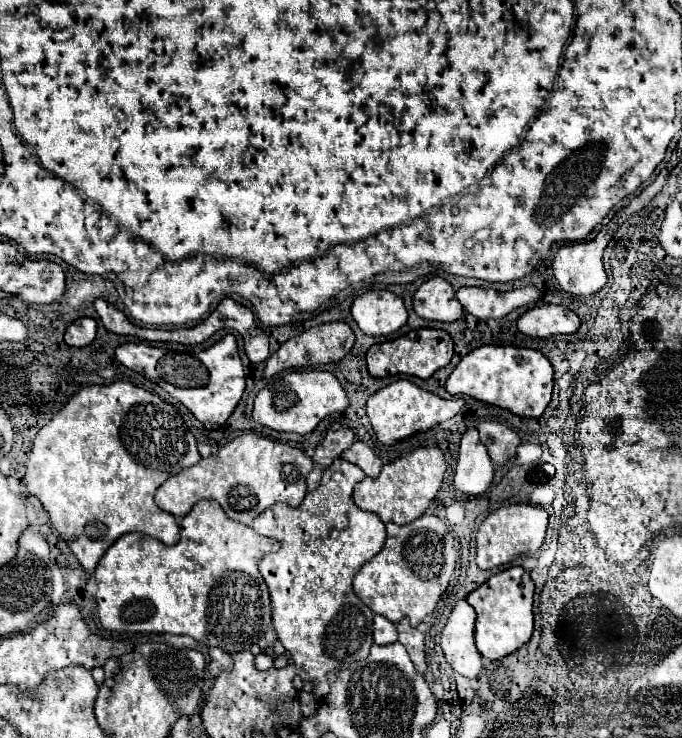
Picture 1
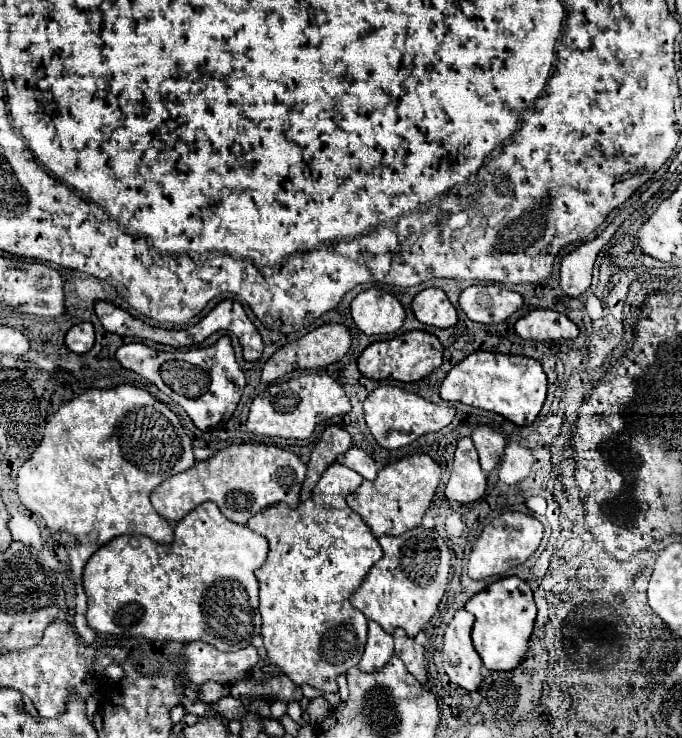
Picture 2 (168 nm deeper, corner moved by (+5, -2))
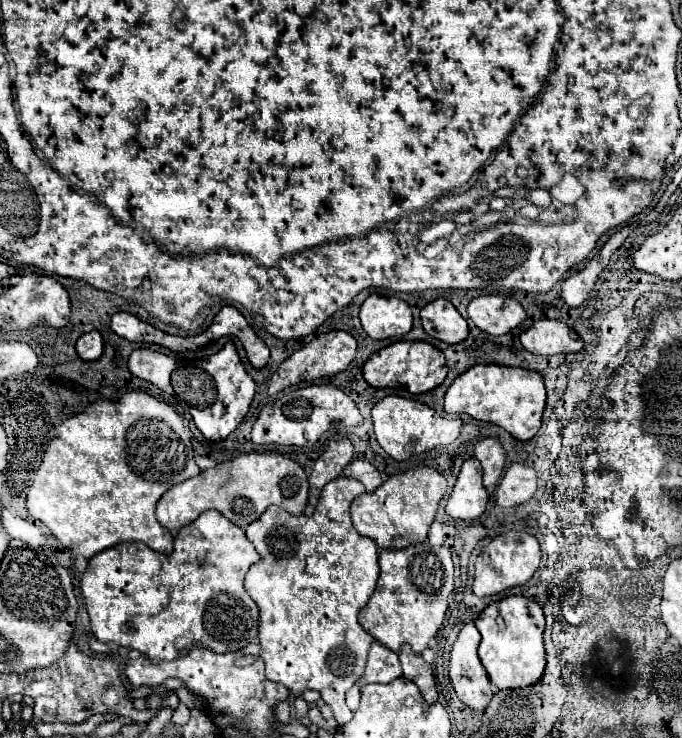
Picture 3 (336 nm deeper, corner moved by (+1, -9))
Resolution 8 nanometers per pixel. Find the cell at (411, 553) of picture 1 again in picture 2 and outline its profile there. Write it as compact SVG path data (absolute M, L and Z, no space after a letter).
M424 526L408 530L402 536L380 536L378 542L384 556L372 566L362 586L352 594L350 602L368 620L380 624L384 632L392 634L394 628L404 628L406 634L414 638L436 614L446 592L452 560L450 550L436 530L428 530Z

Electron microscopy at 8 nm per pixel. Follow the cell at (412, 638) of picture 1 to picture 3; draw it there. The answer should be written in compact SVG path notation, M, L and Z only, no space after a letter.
M408 643L402 645L398 655L400 655L404 677L418 685L418 689L422 691L422 695L424 695L424 699L428 703L436 701L438 693L436 693L436 685L434 685L434 671L432 671L432 667L422 659L422 655L412 653Z

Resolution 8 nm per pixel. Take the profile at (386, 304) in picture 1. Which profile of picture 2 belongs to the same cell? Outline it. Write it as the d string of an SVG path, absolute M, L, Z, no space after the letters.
M370 288L352 300L352 318L364 334L394 334L404 322L404 306L396 296Z

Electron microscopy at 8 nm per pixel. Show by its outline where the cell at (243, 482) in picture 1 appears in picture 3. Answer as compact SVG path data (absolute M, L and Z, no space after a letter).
M244 453L232 461L224 461L200 475L170 487L156 505L156 519L166 529L180 529L192 523L202 511L216 509L228 521L246 529L270 505L286 509L290 515L302 515L308 501L308 477L300 463L280 453Z

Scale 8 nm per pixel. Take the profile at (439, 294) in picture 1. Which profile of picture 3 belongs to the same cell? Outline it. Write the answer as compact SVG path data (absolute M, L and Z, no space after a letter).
M436 299L422 307L420 319L424 331L444 343L460 343L468 337L468 325L456 307L446 299Z

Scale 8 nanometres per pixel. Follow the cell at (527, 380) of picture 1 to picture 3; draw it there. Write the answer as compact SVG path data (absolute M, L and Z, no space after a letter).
M474 365L462 375L458 375L458 379L448 387L444 397L444 411L450 415L466 413L478 421L500 425L512 437L528 441L540 429L544 403L546 389L540 373L504 365Z

